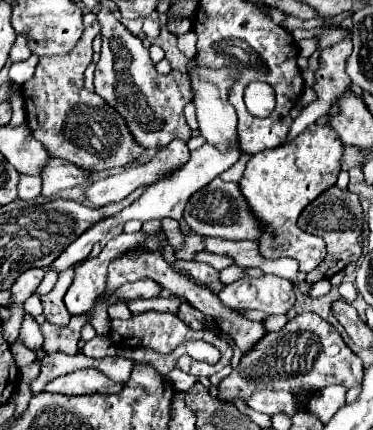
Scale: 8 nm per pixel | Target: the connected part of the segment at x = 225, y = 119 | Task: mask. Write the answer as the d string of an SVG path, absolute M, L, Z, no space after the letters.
M189 58L187 74L193 86L193 104L197 108L197 122L201 136L219 150L227 150L233 142L237 142L237 114L229 102L229 86L237 82L237 70L233 70L233 66L223 66L221 70L209 70L205 66L199 66L195 58Z

